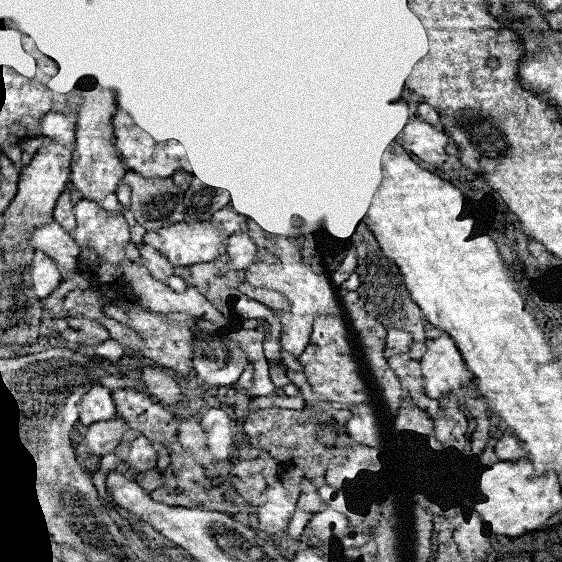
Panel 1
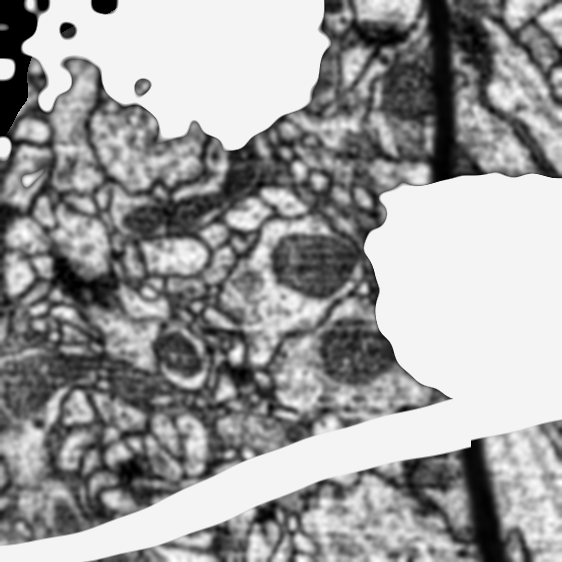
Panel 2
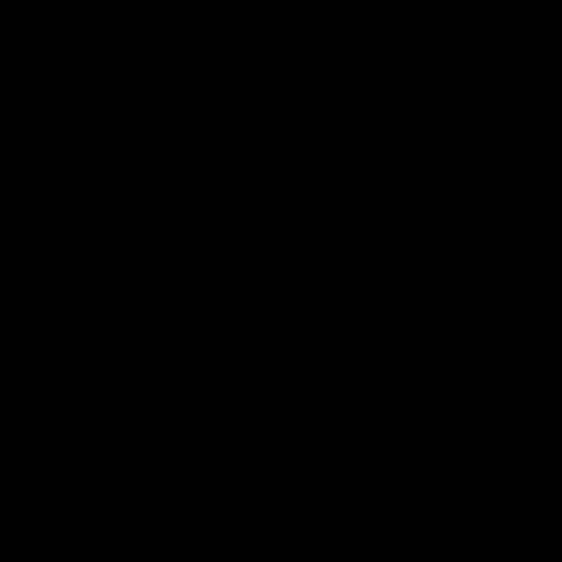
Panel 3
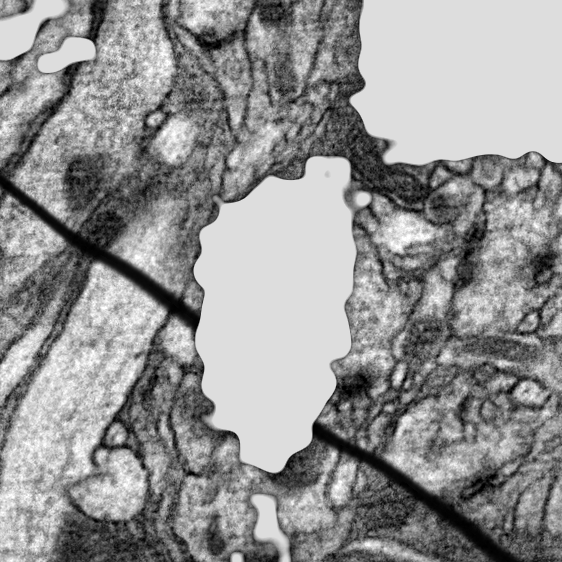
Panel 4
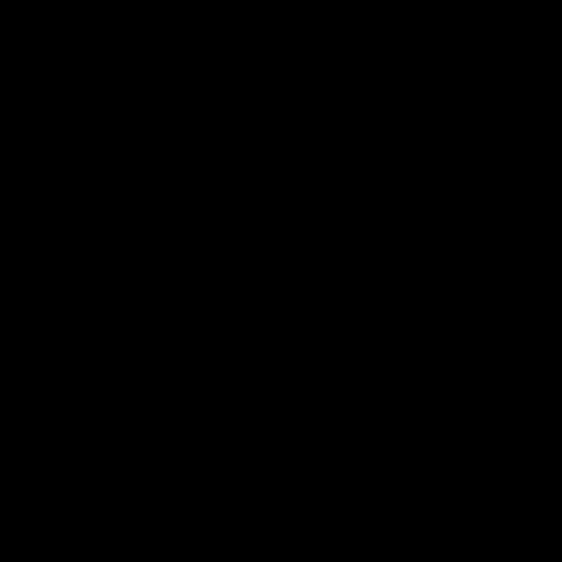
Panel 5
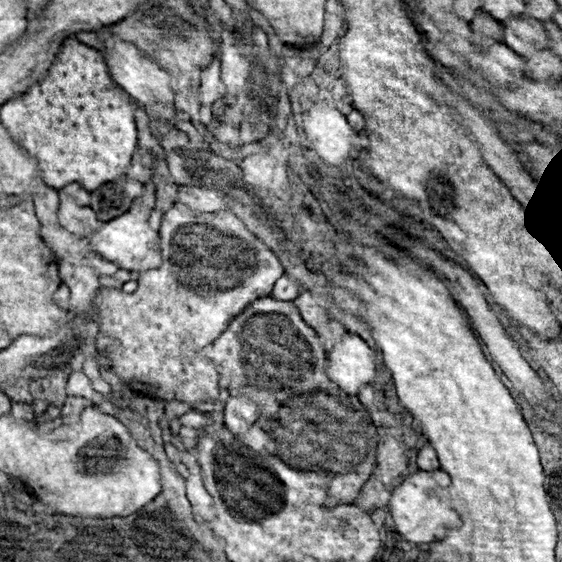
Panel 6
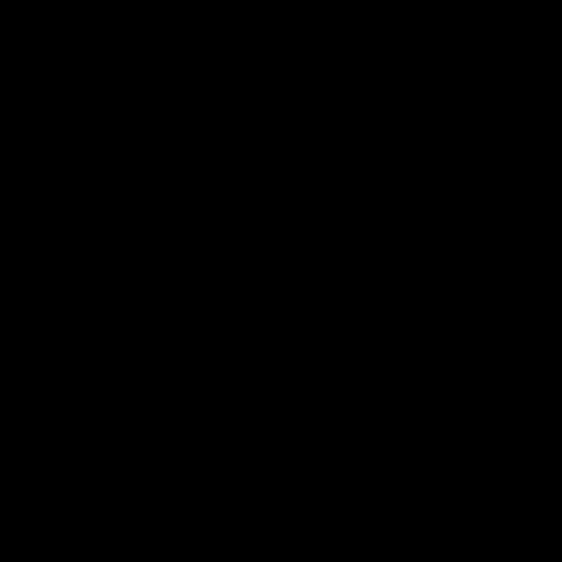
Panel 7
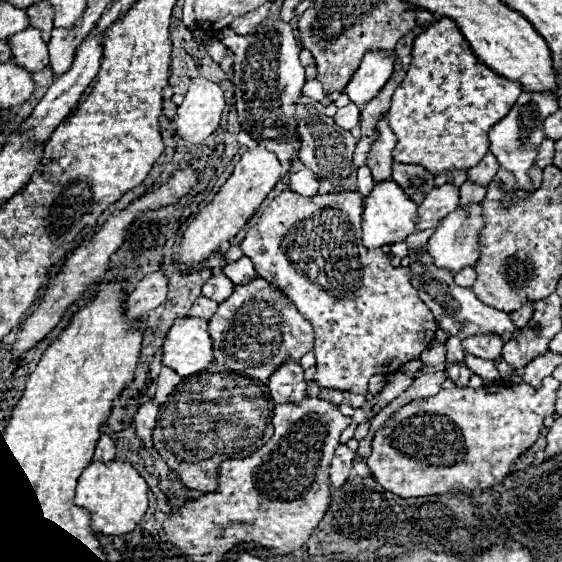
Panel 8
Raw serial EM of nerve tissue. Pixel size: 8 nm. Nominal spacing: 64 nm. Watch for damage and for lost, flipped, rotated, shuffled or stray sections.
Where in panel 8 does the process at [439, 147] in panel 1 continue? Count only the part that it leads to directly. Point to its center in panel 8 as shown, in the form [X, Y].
[200, 113]

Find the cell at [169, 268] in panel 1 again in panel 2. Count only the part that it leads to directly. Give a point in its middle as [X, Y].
[133, 264]

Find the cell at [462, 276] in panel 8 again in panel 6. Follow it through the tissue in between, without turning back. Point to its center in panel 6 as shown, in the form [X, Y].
[62, 296]

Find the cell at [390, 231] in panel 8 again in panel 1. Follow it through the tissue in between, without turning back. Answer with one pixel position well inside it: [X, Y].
[188, 244]

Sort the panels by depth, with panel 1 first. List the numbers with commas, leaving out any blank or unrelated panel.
1, 2, 4, 6, 8

